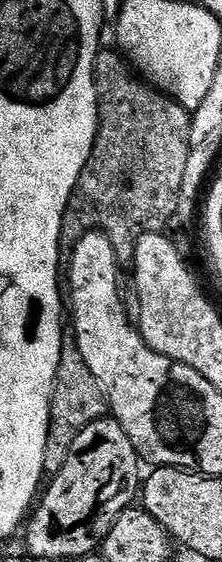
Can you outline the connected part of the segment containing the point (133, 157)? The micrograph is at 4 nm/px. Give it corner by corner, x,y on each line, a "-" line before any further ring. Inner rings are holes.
98,51
97,64
93,66
93,79
97,82
97,140
93,142
91,157
65,206
61,242
72,245
87,231
102,231
117,252
129,257
143,236
155,235
168,228
175,209
183,201
181,186
189,166
193,120
183,105
138,77
134,68
113,51

